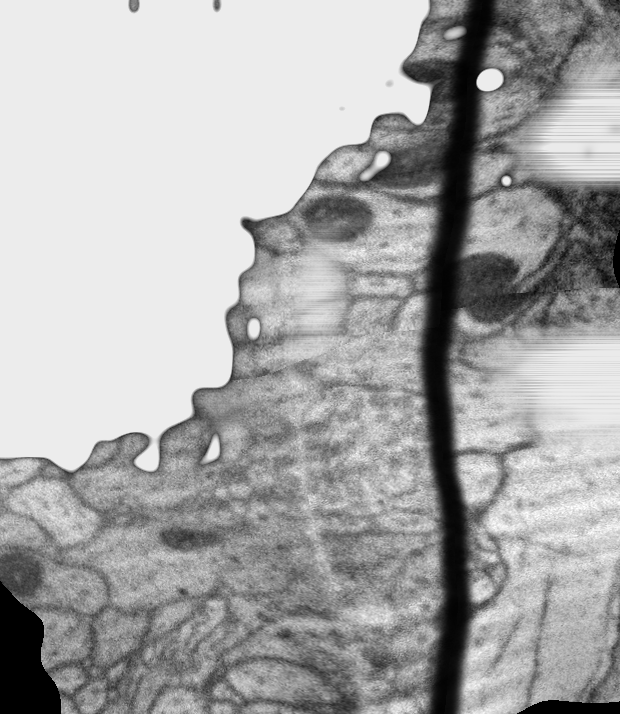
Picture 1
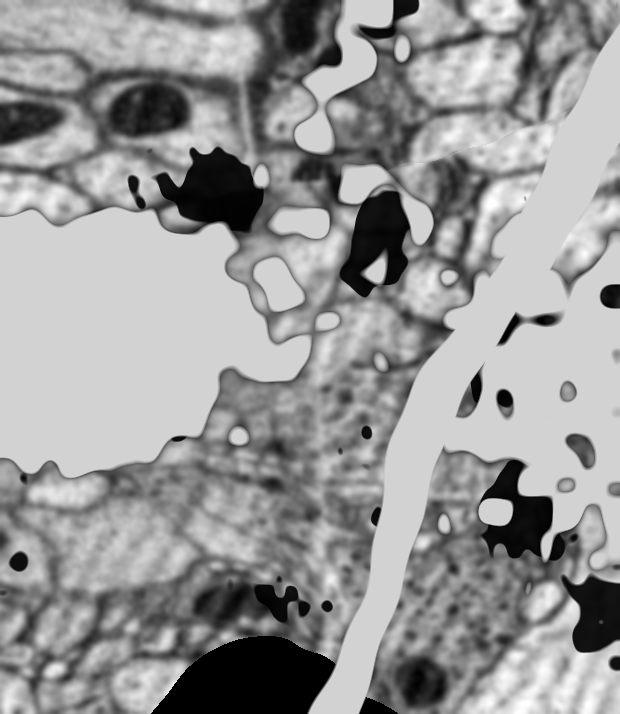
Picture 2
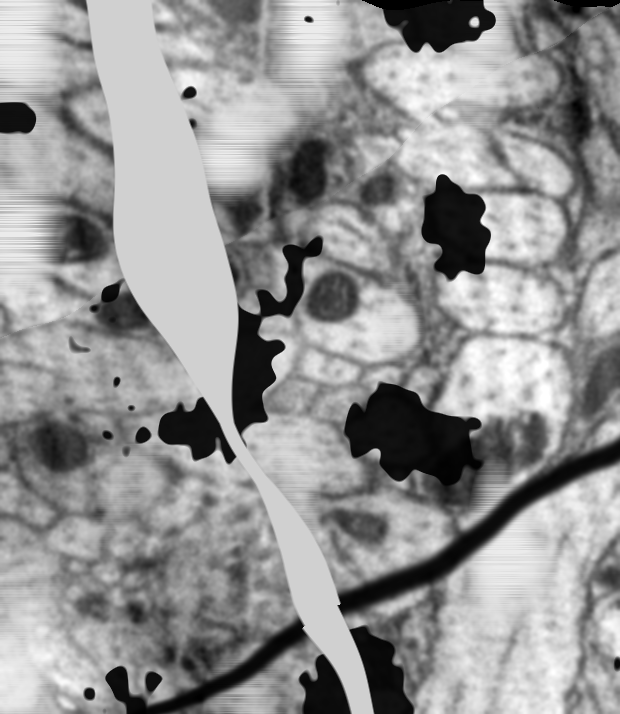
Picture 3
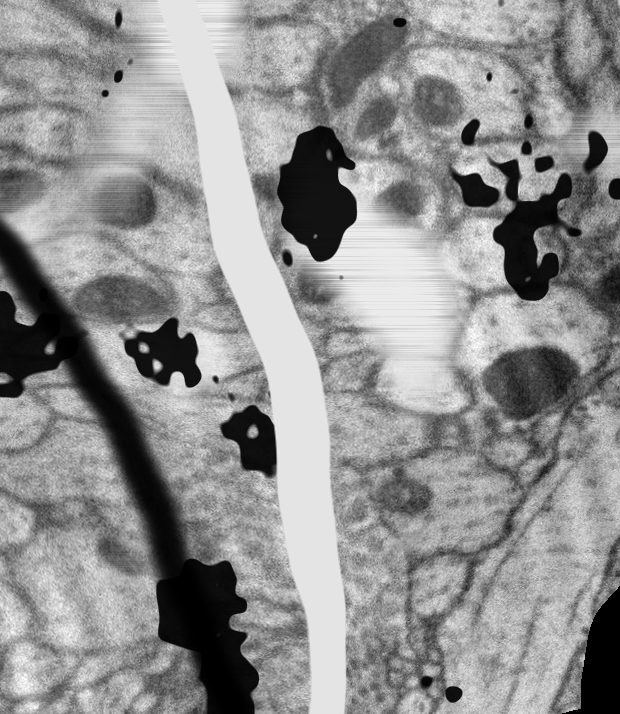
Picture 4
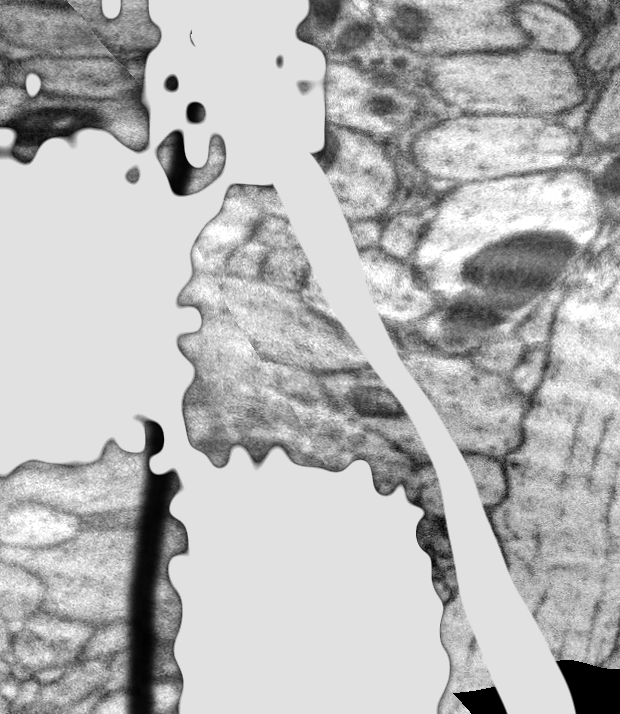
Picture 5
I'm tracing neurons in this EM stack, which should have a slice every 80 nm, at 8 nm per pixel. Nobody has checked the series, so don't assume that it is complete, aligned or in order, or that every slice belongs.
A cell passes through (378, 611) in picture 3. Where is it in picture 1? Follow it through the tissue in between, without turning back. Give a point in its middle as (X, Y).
(473, 479)

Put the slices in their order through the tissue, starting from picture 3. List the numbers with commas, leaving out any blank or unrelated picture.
3, 2, 5, 4, 1

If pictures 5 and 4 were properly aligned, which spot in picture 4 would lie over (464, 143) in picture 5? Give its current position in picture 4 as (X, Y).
(463, 247)

